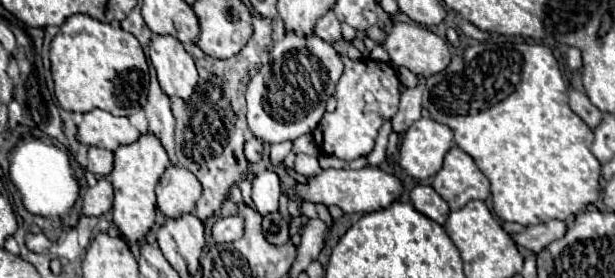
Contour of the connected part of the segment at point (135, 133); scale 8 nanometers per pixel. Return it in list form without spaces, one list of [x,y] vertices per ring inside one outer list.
[[[91,110],[83,114],[83,122],[77,132],[77,140],[87,146],[97,146],[115,152],[119,146],[139,140],[139,130],[121,116],[113,116],[105,110]]]

